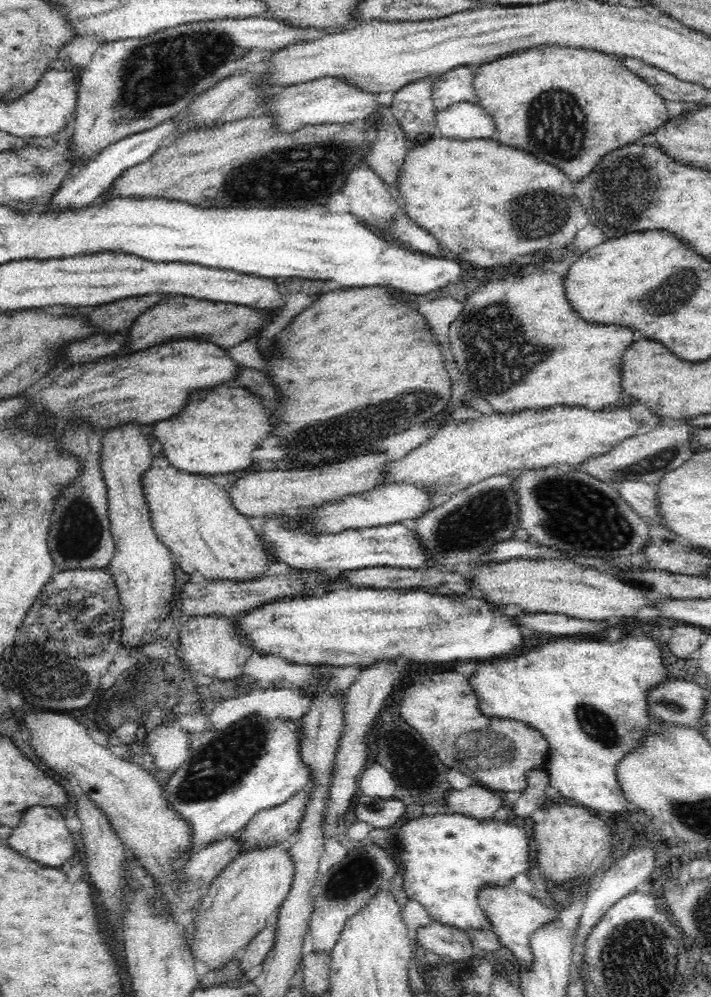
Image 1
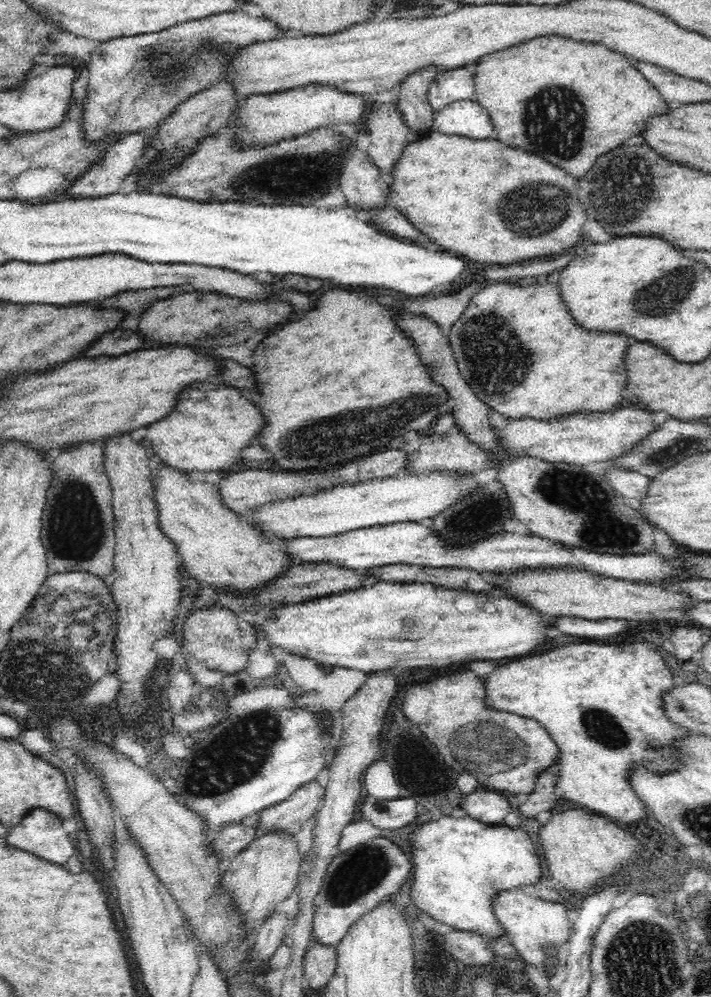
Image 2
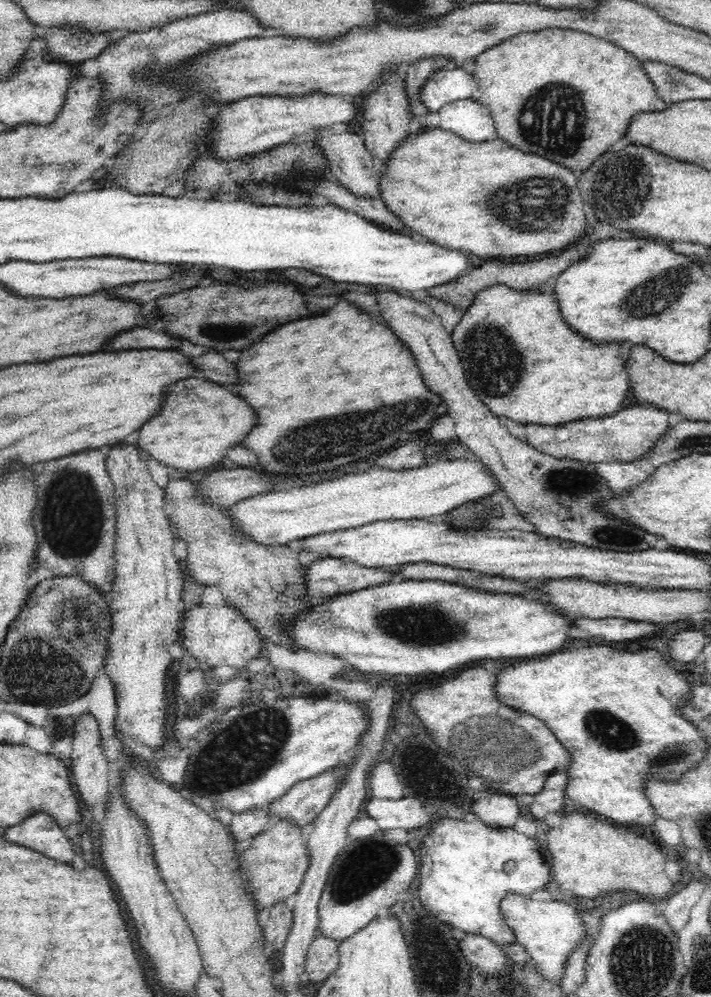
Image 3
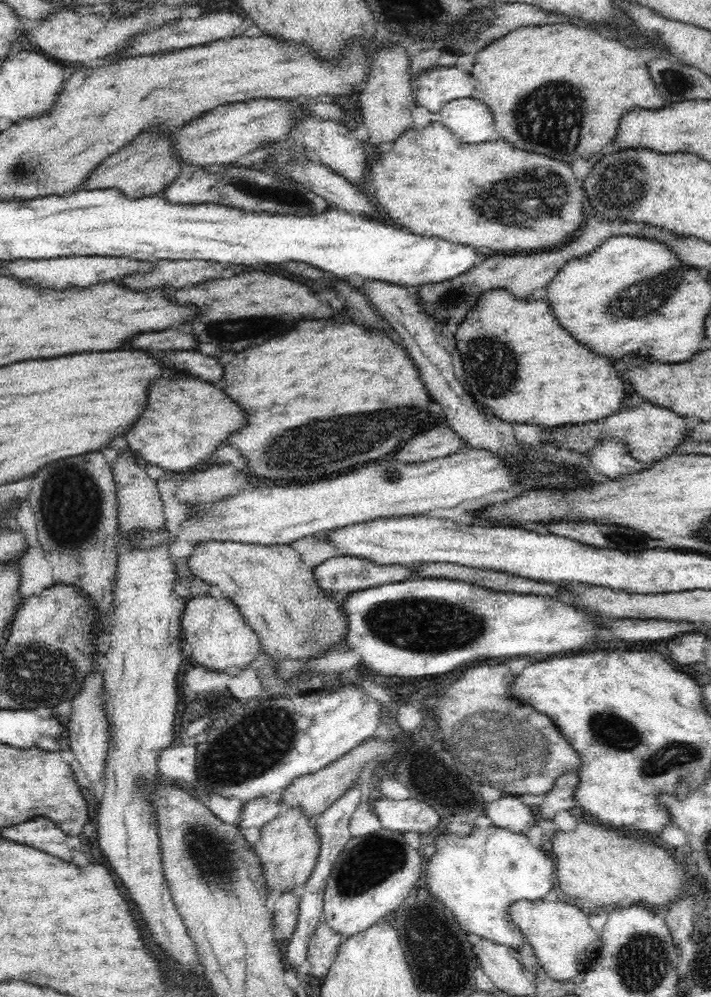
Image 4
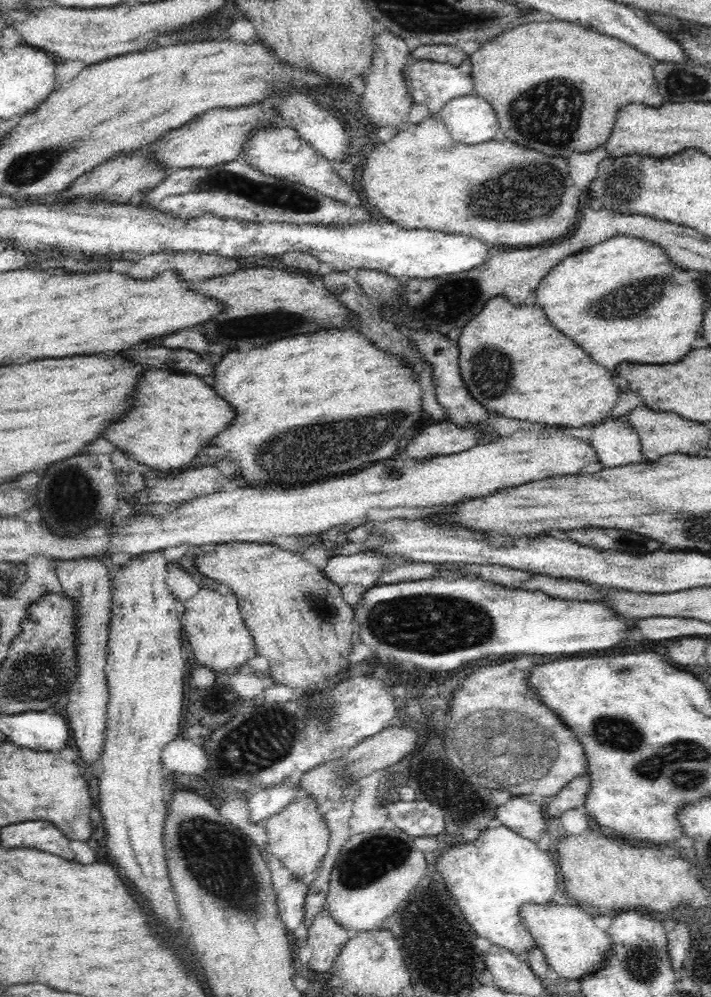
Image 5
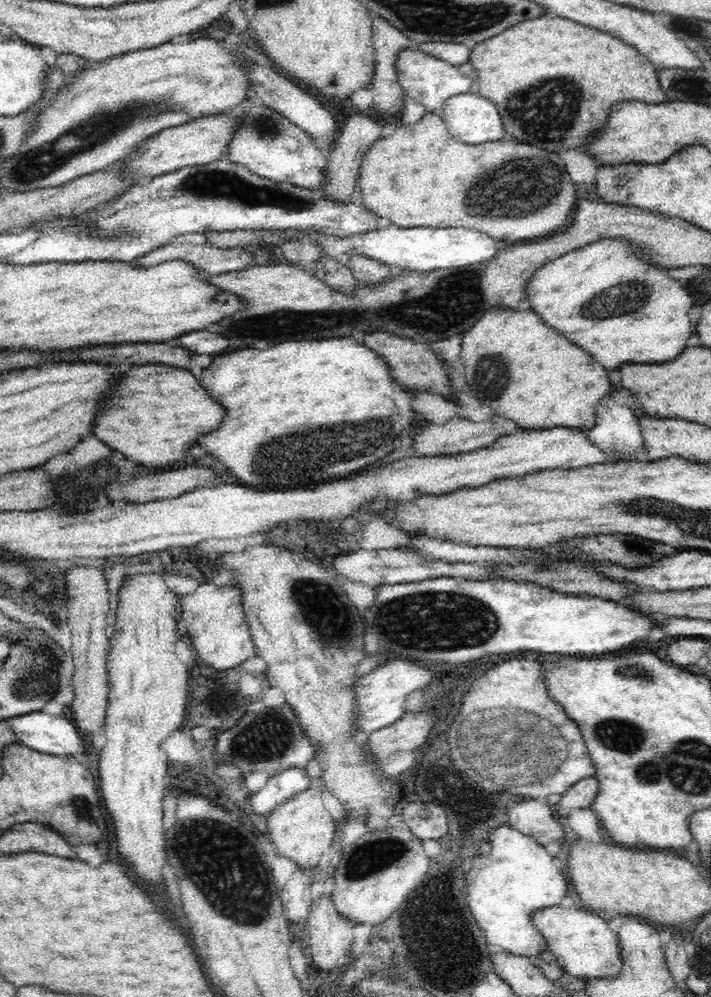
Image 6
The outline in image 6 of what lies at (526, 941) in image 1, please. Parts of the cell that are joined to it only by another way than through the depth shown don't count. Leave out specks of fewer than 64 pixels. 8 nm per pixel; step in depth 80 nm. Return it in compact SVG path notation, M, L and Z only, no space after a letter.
M560 905L534 911L533 925L543 934L546 948L570 976L597 979L618 976L624 961L616 931L608 927L607 918L588 909L562 908Z

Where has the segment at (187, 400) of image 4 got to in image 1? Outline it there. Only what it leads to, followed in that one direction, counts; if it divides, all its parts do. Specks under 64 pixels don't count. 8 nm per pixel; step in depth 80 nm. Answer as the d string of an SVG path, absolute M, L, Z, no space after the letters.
M222 386L222 392L208 390L204 398L192 396L182 414L172 420L160 420L152 427L150 438L155 437L162 444L162 452L174 468L190 475L226 475L252 466L252 452L260 440L270 436L270 416L262 400L246 388Z

